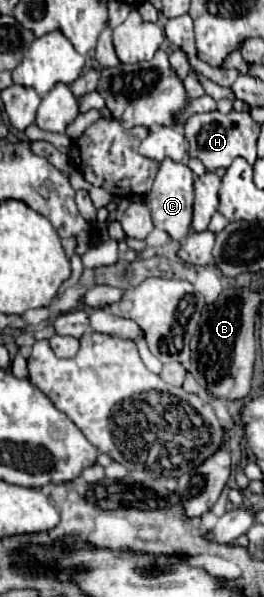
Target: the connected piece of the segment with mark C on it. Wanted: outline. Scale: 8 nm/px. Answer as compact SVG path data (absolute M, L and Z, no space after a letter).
M163 160L149 194L151 204L151 218L155 228L163 228L173 240L181 240L191 232L191 218L193 218L193 172L173 160Z

